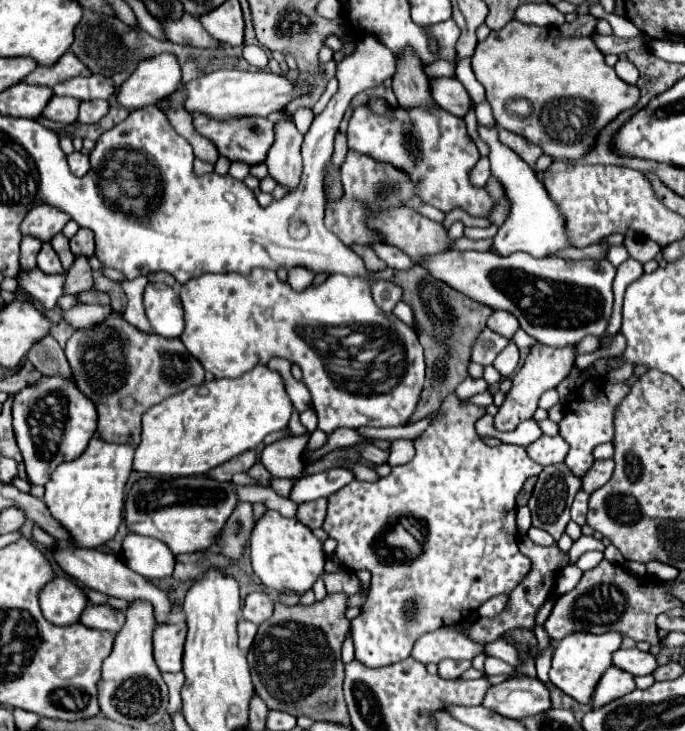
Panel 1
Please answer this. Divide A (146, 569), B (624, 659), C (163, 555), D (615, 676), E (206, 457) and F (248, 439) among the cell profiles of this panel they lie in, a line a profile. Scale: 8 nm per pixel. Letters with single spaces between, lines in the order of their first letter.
A C
B
D
E F

